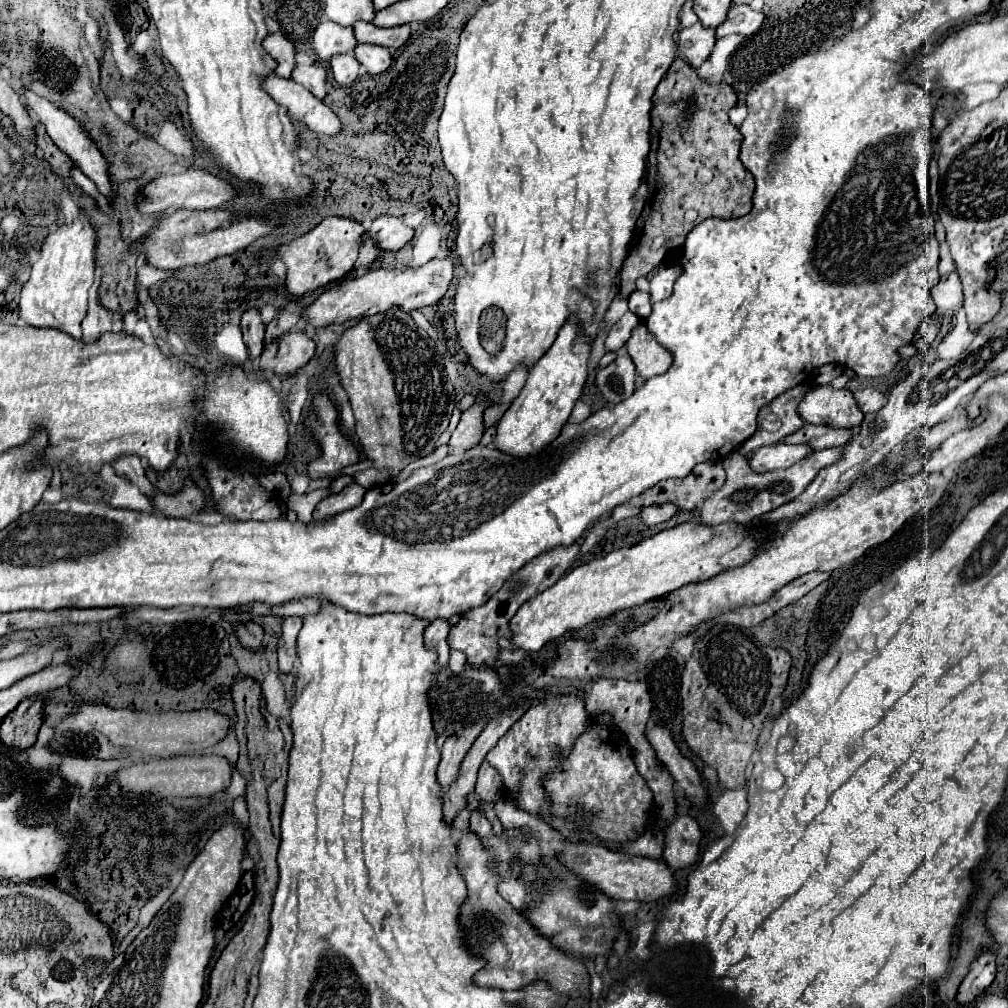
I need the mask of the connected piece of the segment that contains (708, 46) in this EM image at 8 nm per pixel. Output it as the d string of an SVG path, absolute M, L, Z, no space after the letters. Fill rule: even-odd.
M696 22L690 28L680 28L676 40L678 40L678 52L694 68L698 68L710 56L716 44L714 28L704 28L700 22Z

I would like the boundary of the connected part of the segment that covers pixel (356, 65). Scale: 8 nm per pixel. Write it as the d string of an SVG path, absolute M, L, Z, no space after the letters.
M352 52L348 54L340 54L334 56L330 60L332 66L332 76L340 86L350 86L356 78L358 78L358 70L360 70L360 62L354 58Z

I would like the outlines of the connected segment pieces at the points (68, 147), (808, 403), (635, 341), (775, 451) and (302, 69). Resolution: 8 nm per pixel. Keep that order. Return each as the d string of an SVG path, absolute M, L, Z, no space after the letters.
M28 90L22 98L24 98L26 104L28 104L30 116L32 116L34 120L38 120L38 122L44 124L48 136L56 142L56 146L58 146L62 152L66 152L66 154L74 160L74 164L96 184L96 188L98 188L100 194L110 196L110 194L112 194L112 184L110 184L110 178L108 178L108 162L104 160L104 156L100 154L100 150L96 148L96 144L92 142L92 138L82 130L82 124L80 124L78 120L74 120L66 110L58 108L56 104L48 102L48 100L42 98L42 96L36 96L32 90Z
M832 386L812 388L798 404L798 414L806 424L828 424L834 428L860 426L860 412L850 390L834 390Z
M640 324L632 332L632 336L626 344L626 350L628 350L632 362L636 364L638 374L646 380L652 376L664 374L672 364L672 354L656 342L656 338L648 332L648 328L644 324Z
M772 444L772 446L764 446L760 450L754 452L754 456L750 458L750 466L754 472L768 472L768 470L780 470L780 468L788 468L794 462L800 462L804 458L808 458L808 452L812 454L814 450L808 444Z
M296 66L292 72L292 80L308 88L318 100L324 100L328 90L326 90L326 70L322 66Z

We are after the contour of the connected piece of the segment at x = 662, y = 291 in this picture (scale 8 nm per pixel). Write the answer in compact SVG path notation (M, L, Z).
M662 266L654 272L652 280L650 280L650 296L652 302L660 302L664 298L668 298L668 294L672 294L672 286L676 282L676 278L682 274L680 266Z

